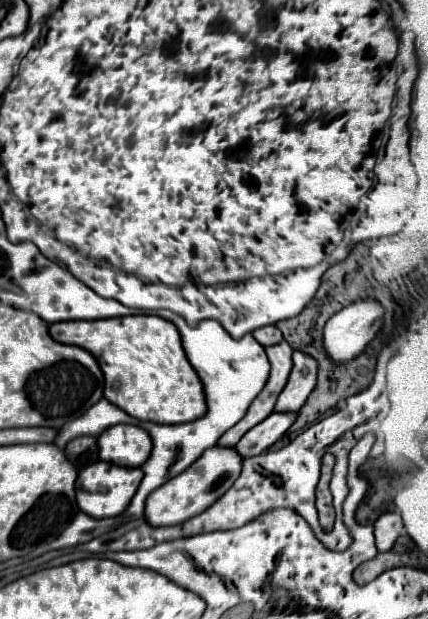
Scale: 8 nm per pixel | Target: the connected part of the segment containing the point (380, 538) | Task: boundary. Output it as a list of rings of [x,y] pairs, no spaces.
[[[385,512],[385,514],[381,514],[375,520],[373,528],[375,528],[375,544],[377,544],[377,550],[379,552],[385,552],[385,550],[391,550],[391,546],[399,538],[399,534],[403,530],[403,522],[401,522],[401,516],[399,514]]]

